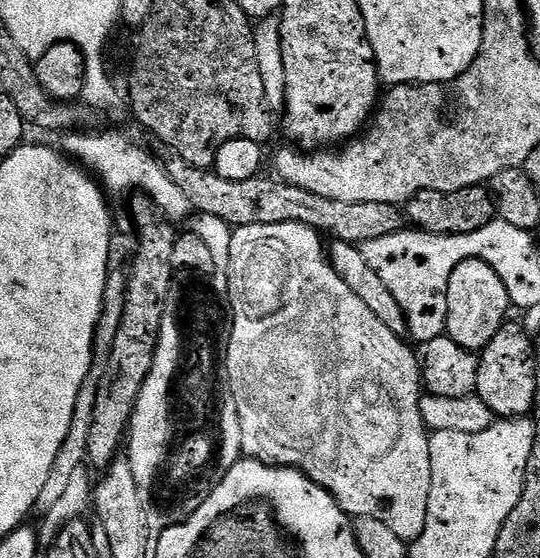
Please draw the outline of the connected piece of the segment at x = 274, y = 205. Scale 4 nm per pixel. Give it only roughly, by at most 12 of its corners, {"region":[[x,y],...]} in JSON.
{"region":[[155,141],[191,211],[237,228],[304,224],[361,247],[404,229],[392,204],[344,204],[277,177],[224,180]]}

